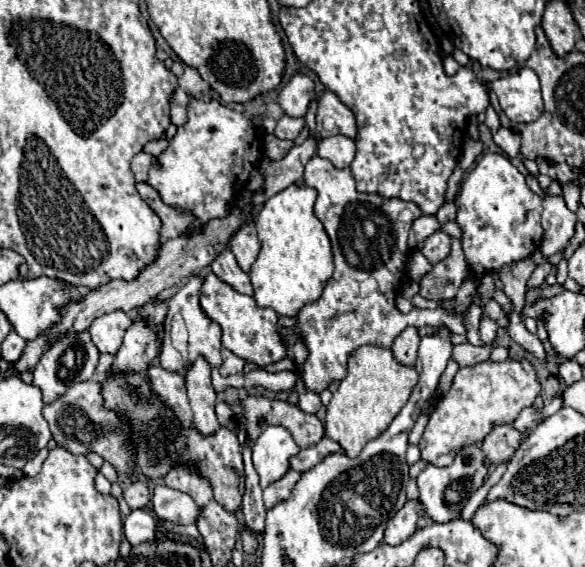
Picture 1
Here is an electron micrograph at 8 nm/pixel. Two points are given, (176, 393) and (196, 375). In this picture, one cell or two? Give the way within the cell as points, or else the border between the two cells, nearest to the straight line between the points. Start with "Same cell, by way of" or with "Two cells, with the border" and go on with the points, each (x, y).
Two cells, with the border (184, 375), (187, 396), (193, 413), (195, 428)

